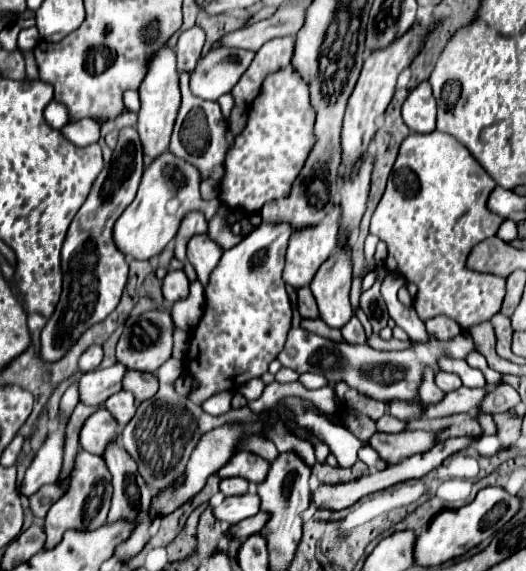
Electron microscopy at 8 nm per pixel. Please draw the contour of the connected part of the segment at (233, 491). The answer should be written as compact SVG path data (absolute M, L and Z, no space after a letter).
M230 477L230 479L222 479L220 481L220 491L226 495L226 497L232 497L232 495L242 495L248 491L248 481L242 479L242 477Z

